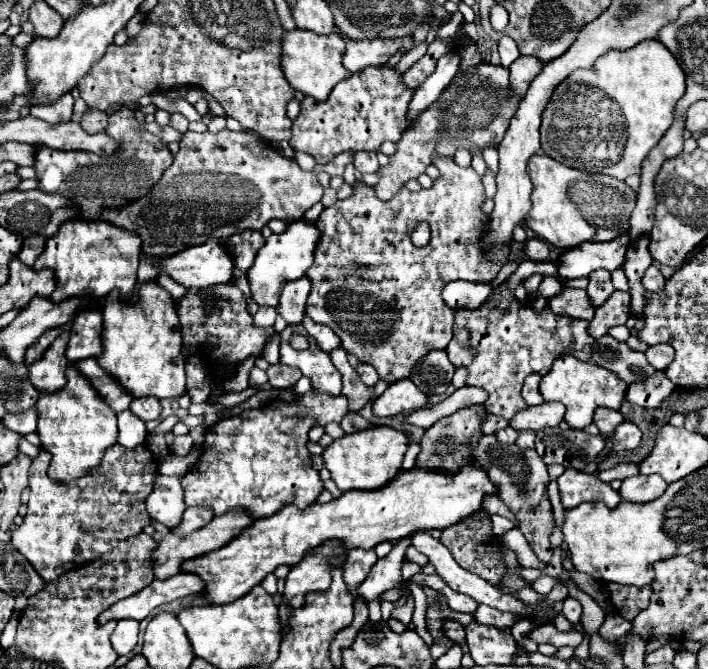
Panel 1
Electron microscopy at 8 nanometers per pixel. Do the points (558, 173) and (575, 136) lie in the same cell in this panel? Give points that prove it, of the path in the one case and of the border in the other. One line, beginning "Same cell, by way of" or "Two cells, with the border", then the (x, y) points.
Two cells, with the border (541, 151), (549, 155), (549, 157), (555, 158), (559, 163), (563, 163), (563, 165), (573, 169), (587, 170), (592, 174), (608, 175), (616, 179)

